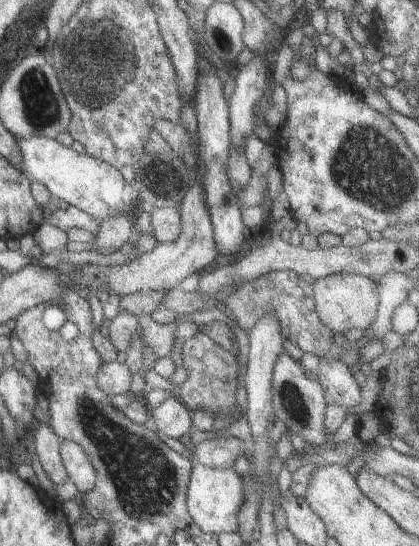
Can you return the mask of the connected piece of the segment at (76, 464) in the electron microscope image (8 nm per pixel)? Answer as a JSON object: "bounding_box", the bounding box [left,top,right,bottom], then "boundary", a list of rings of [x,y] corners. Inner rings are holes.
{"bounding_box":[60,440,96,496],"boundary":[[[63,440],[60,446],[60,458],[68,479],[75,484],[80,496],[95,487],[96,471],[80,445]]]}

